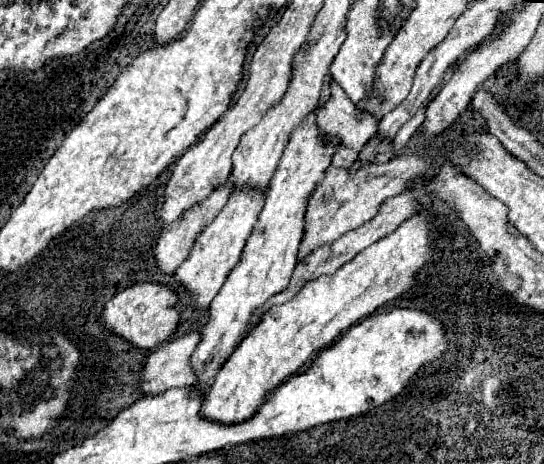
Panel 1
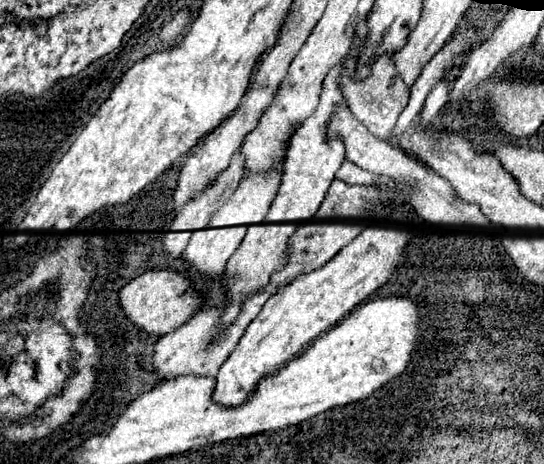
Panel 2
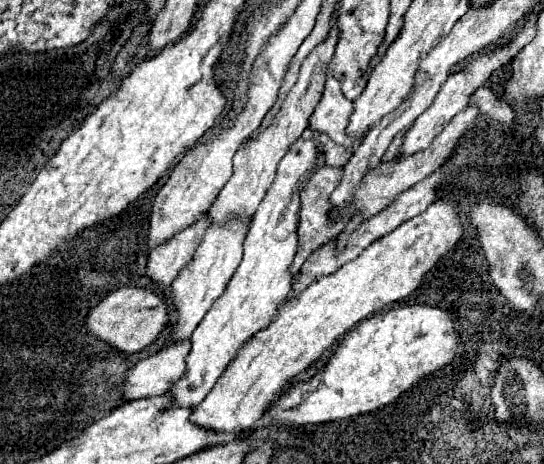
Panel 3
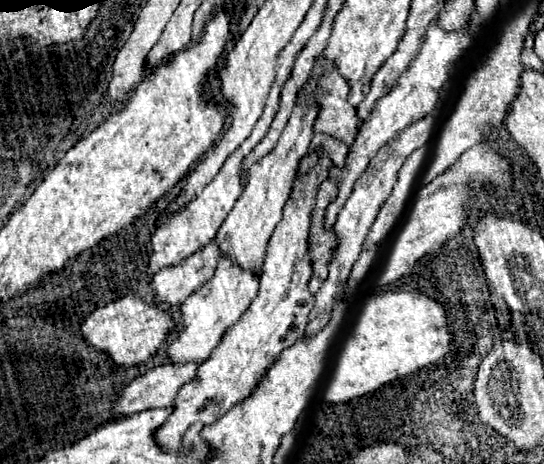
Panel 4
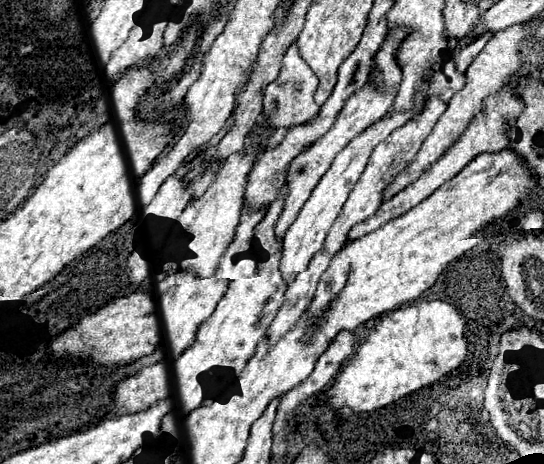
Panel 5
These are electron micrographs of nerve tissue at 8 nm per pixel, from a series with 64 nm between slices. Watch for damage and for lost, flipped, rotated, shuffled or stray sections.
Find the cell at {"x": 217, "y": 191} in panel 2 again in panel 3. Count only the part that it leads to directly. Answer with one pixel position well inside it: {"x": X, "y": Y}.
{"x": 164, "y": 263}

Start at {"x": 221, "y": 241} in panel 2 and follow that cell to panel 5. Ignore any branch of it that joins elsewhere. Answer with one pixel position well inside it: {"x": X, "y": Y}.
{"x": 174, "y": 321}

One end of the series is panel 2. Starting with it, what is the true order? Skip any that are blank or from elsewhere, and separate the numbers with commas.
2, 1, 3, 4, 5

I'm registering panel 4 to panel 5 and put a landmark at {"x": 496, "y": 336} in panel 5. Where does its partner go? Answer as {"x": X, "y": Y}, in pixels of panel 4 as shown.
{"x": 484, "y": 331}

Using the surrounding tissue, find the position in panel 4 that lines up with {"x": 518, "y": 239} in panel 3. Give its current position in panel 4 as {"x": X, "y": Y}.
{"x": 508, "y": 233}

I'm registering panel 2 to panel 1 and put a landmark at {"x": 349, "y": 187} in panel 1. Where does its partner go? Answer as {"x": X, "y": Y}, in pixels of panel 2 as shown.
{"x": 349, "y": 204}

